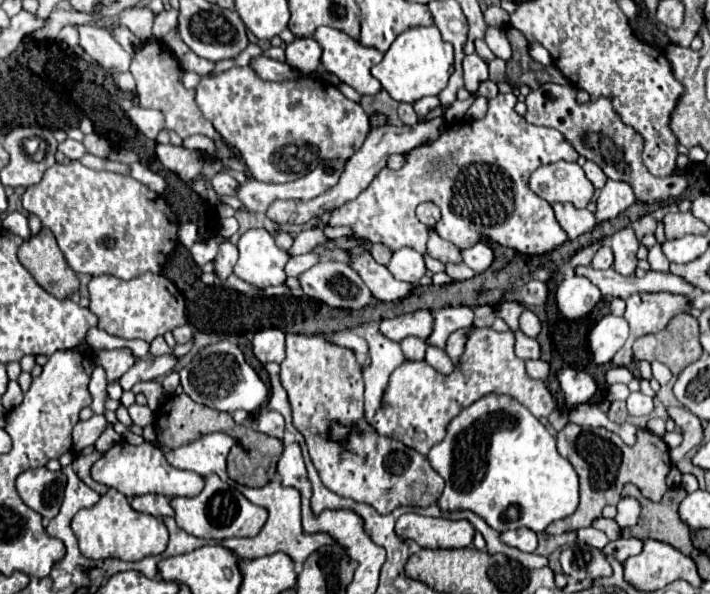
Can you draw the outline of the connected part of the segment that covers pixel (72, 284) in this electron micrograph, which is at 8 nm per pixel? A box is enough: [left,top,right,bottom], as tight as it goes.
[18,229,78,299]

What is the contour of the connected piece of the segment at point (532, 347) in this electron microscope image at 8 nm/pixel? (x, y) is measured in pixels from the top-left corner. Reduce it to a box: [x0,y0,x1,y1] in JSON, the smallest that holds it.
[516,331,540,361]

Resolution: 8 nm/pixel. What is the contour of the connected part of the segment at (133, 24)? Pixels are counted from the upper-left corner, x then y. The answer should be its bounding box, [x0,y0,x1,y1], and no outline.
[118,7,156,41]

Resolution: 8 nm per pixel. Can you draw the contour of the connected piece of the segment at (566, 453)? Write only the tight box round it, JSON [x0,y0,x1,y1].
[544,423,670,535]

